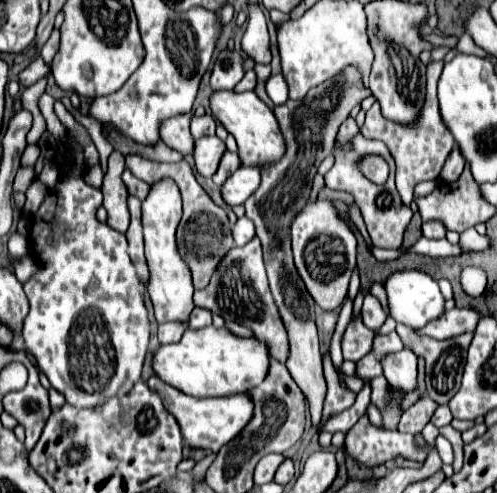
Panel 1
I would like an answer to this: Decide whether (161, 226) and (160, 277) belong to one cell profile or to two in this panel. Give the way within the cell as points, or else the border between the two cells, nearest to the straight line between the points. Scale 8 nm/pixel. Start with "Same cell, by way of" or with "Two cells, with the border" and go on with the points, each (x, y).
Same cell, by way of (157, 269)

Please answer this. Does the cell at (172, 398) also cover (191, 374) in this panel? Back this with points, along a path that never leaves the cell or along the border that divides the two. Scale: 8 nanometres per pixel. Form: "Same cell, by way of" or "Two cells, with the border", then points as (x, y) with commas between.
Two cells, with the border (155, 373), (168, 385), (174, 386), (181, 390), (181, 392), (195, 398), (248, 394)

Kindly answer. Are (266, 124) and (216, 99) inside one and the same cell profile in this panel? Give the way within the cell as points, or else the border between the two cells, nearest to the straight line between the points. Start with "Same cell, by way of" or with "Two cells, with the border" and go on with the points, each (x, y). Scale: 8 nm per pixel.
Same cell, by way of (241, 116)

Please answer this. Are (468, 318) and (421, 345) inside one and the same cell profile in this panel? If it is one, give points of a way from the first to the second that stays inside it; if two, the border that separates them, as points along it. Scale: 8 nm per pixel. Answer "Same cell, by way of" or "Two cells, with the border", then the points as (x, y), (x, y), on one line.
Two cells, with the border (417, 331), (420, 335), (430, 336), (437, 340), (446, 340), (463, 332), (474, 331)

